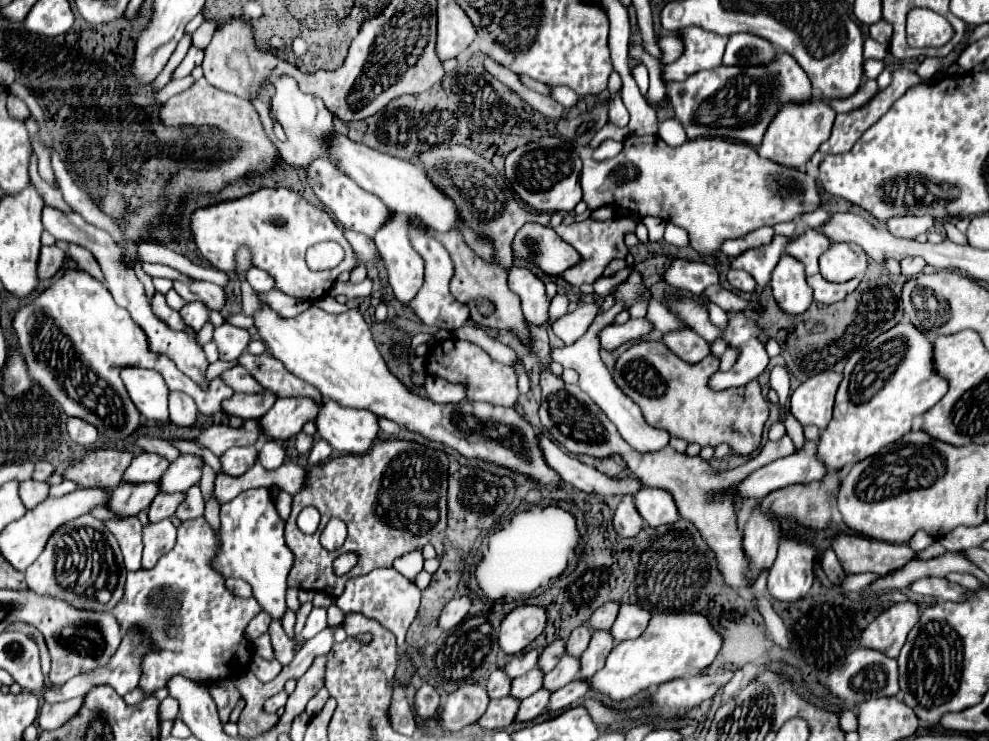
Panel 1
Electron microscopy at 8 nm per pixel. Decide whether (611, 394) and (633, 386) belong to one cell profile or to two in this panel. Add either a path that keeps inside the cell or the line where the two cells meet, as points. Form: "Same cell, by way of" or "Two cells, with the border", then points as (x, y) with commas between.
Two cells, with the border (614, 375), (615, 383), (619, 386), (619, 389), (623, 390), (623, 393), (631, 397), (639, 406), (644, 420), (651, 427), (664, 430), (664, 432)

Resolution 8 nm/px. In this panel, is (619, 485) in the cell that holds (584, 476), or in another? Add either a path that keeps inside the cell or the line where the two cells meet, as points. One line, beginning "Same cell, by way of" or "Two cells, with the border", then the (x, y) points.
Same cell, by way of (602, 483)

